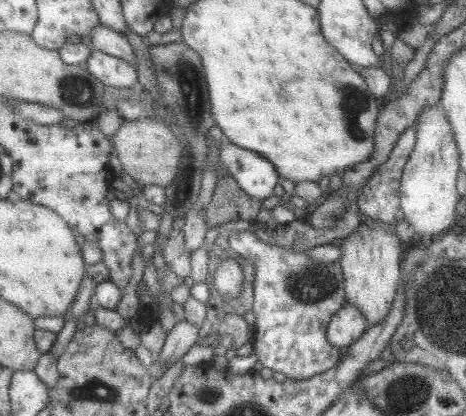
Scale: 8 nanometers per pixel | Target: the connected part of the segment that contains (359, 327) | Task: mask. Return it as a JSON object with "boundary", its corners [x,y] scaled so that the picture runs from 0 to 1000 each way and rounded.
{"boundary":[[[742,728],[704,769],[697,808],[708,829],[740,839],[764,820],[788,786],[775,748]]]}

